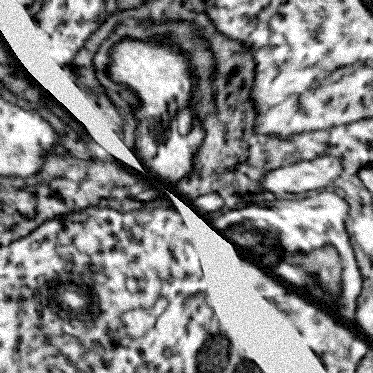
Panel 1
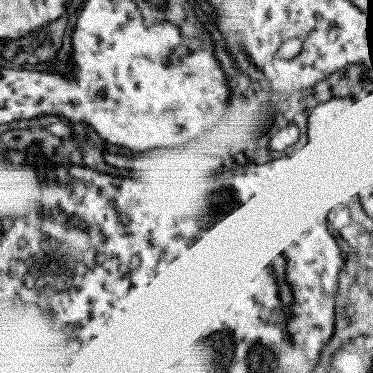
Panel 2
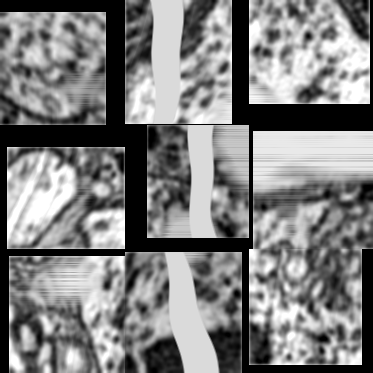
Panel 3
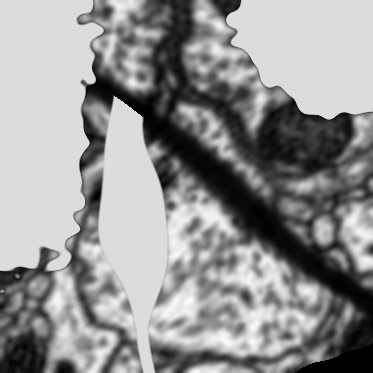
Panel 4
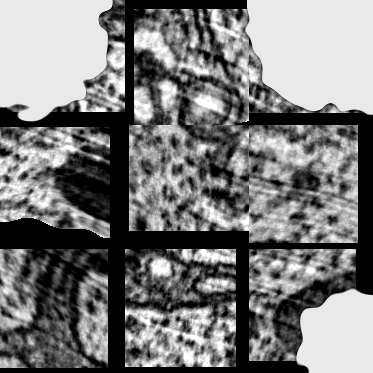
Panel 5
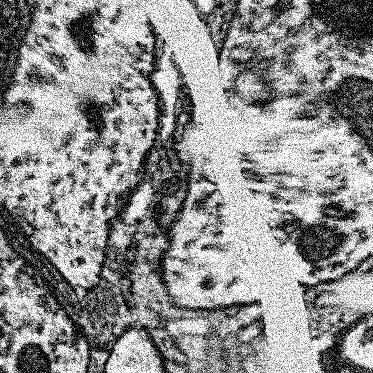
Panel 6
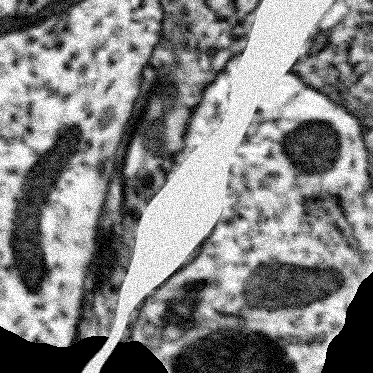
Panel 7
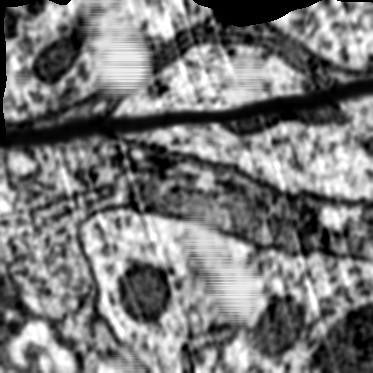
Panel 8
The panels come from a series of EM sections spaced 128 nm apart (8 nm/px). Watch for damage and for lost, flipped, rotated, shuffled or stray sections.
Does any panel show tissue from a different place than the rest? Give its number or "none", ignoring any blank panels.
4

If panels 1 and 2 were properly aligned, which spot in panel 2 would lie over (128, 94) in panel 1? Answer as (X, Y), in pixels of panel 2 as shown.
(101, 48)

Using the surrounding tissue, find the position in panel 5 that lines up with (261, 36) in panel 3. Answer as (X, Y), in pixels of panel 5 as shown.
(311, 155)

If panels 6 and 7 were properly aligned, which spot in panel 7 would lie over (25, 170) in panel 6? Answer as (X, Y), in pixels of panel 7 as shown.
(13, 81)

